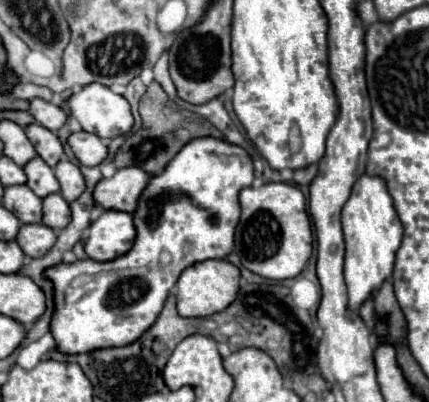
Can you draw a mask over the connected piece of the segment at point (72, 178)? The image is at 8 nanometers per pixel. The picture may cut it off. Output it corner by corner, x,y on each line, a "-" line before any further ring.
60,160
54,166
54,174
60,182
60,194
66,198
66,202
72,202
74,198
78,198
82,194
82,190
86,188
80,168
76,164
72,164
70,160

